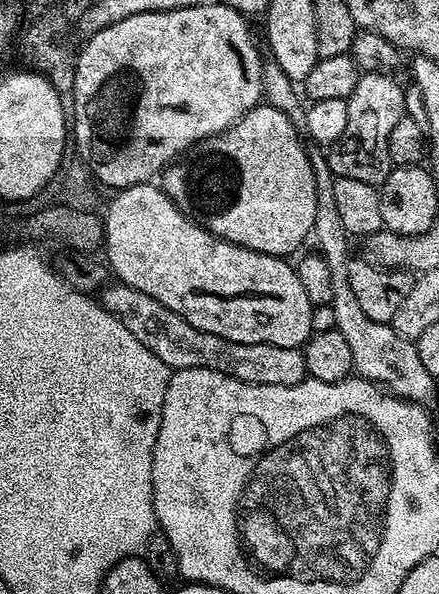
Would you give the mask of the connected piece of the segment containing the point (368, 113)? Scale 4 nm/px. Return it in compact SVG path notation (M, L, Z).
M364 73L358 79L352 94L347 97L346 131L342 131L342 135L336 140L336 144L331 146L326 153L328 166L333 177L358 179L361 183L370 183L379 187L392 174L394 166L388 154L390 131L393 129L394 123L398 123L398 119L405 116L404 89L395 81L394 77L387 73Z

